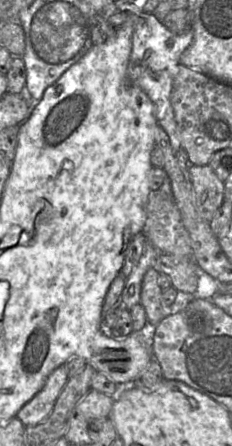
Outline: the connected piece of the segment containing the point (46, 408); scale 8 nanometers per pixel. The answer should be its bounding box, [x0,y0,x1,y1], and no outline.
[17,363,69,427]

